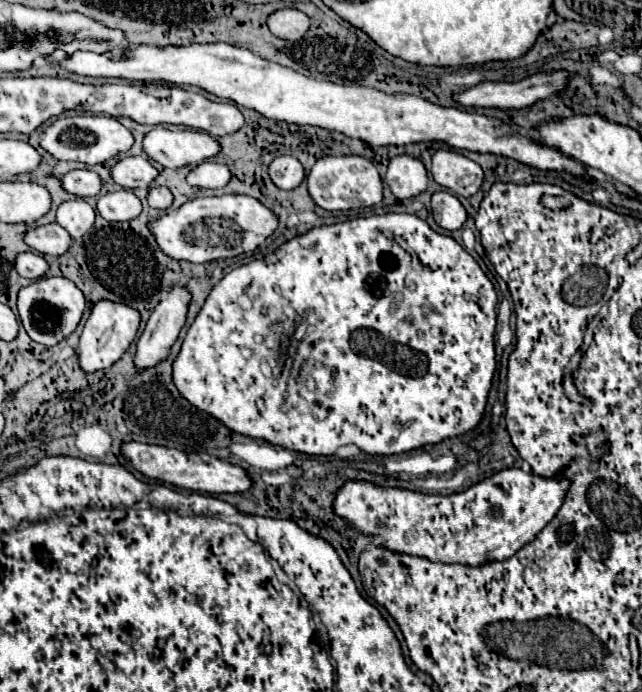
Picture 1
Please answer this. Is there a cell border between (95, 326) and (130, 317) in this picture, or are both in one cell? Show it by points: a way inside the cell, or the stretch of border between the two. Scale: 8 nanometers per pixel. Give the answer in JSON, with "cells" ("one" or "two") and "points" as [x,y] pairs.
{"cells":"one","points":[[100,321]]}

